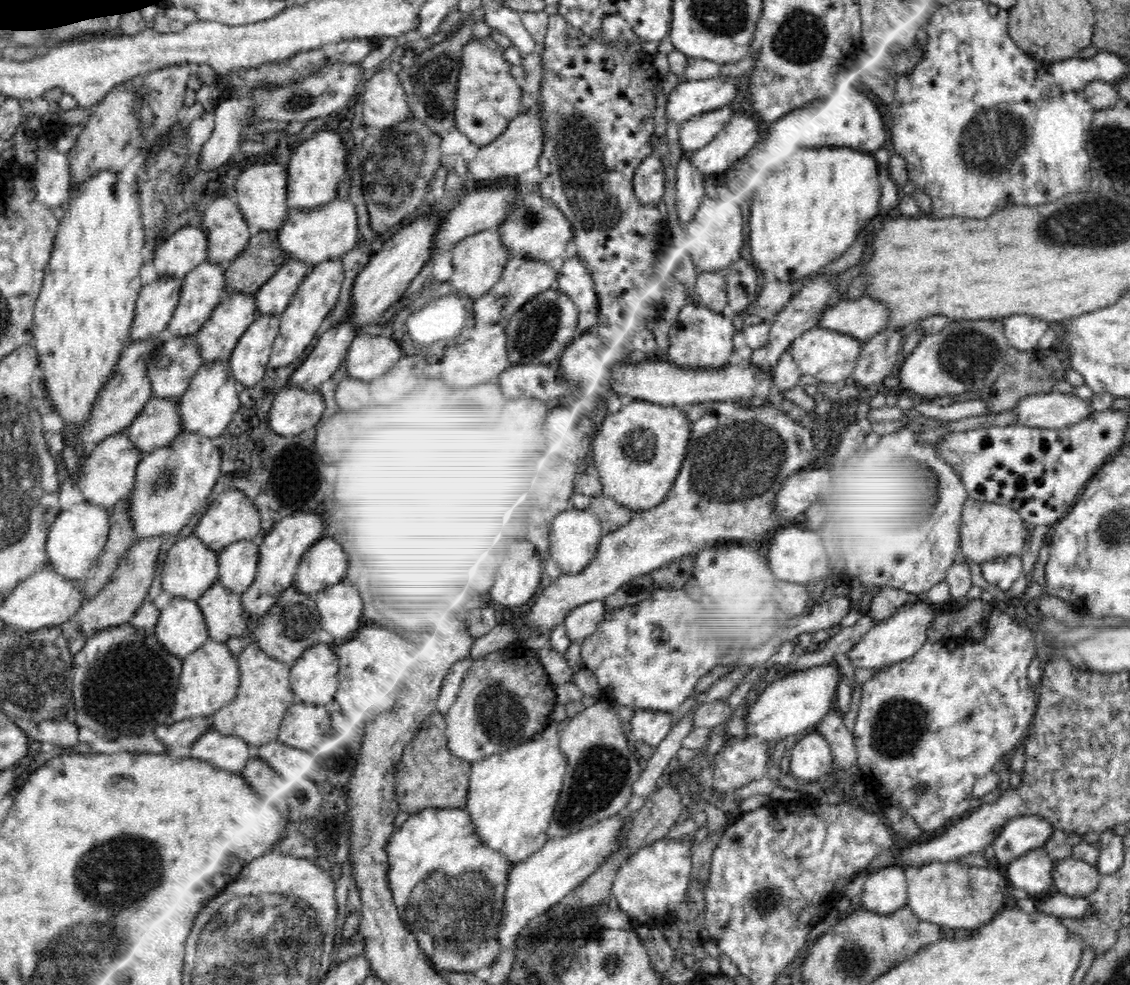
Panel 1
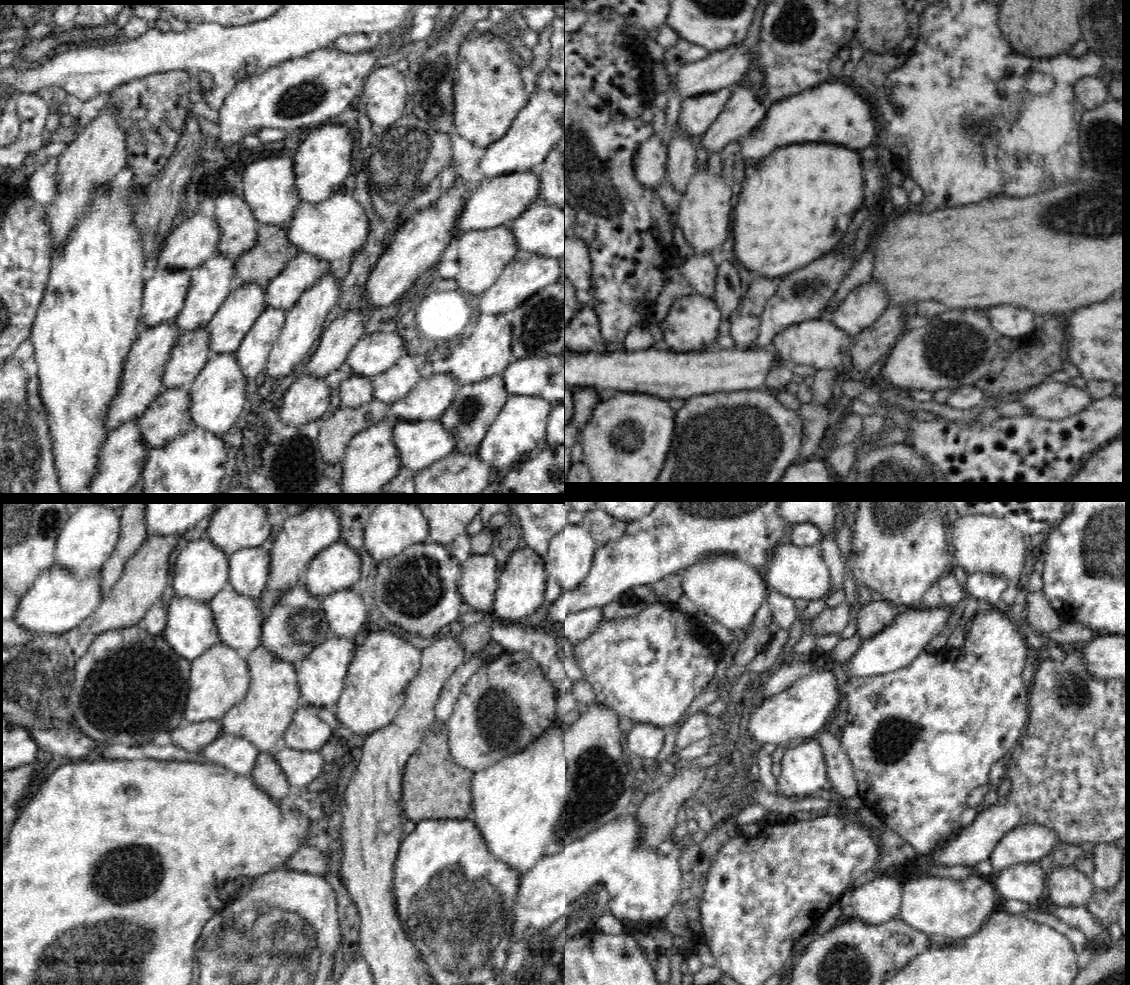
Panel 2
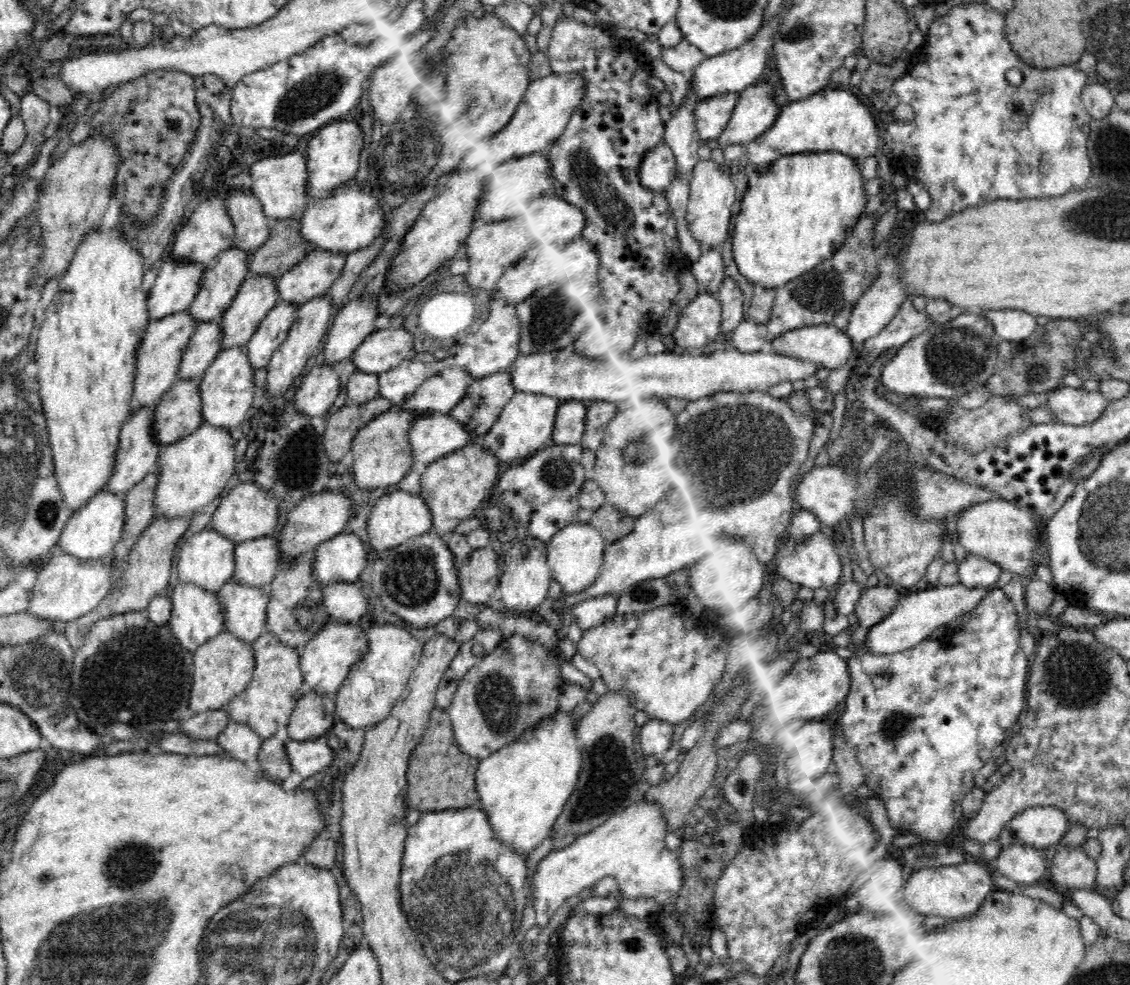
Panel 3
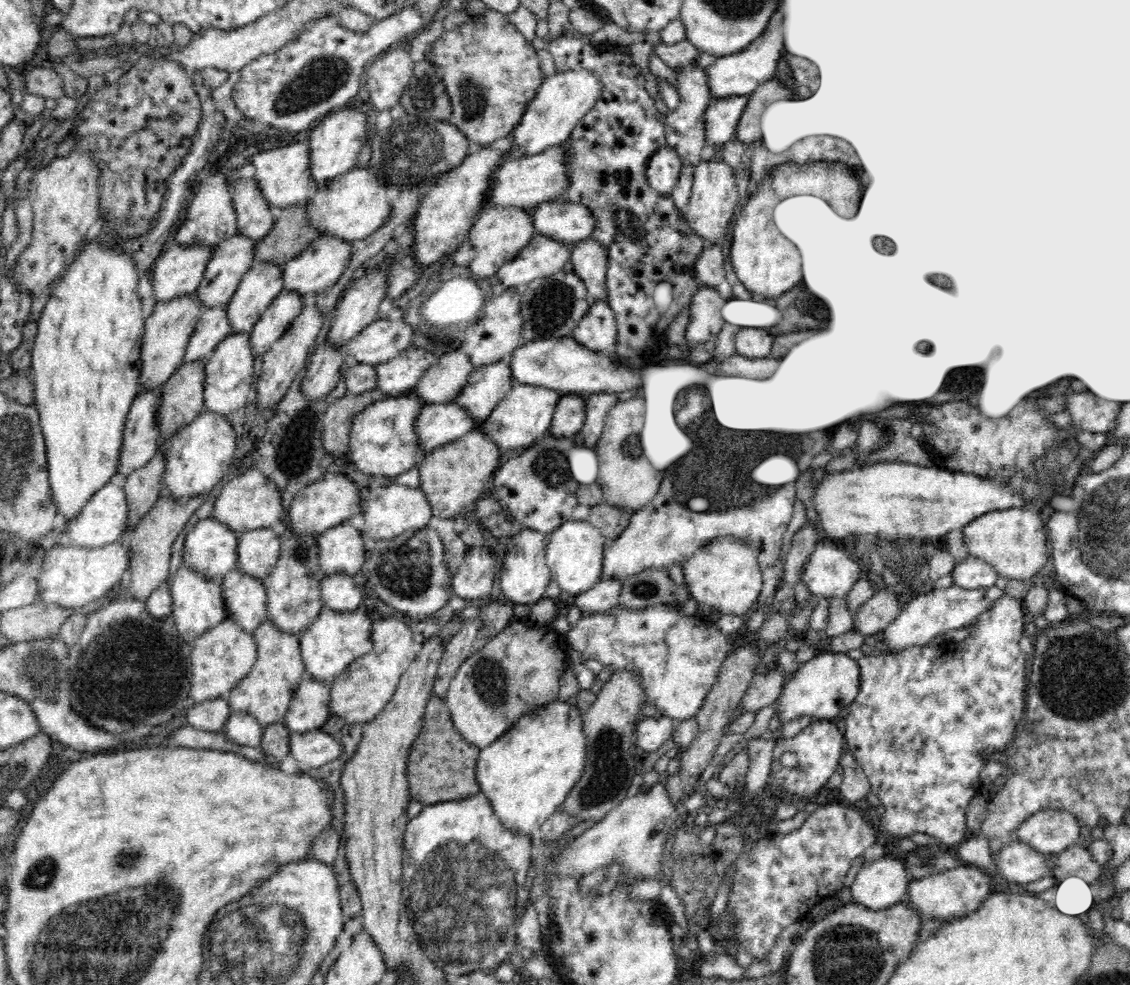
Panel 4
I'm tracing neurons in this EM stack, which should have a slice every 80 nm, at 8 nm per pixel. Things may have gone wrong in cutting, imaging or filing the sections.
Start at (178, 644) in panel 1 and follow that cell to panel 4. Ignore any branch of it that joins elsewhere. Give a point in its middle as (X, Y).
(198, 606)

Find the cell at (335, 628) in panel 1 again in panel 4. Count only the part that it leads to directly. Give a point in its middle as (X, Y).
(339, 593)

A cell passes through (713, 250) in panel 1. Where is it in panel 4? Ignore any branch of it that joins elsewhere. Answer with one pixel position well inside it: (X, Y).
(715, 193)

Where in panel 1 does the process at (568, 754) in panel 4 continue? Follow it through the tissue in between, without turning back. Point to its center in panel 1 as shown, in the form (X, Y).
(511, 797)

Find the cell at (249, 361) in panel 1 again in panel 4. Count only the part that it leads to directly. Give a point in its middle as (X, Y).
(277, 321)

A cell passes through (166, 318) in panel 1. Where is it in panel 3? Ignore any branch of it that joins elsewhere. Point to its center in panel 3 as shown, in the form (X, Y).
(179, 281)

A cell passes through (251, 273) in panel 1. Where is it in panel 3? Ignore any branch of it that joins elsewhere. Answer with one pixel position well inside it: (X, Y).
(285, 248)

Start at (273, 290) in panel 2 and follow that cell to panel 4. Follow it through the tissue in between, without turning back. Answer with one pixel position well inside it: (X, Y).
(323, 263)

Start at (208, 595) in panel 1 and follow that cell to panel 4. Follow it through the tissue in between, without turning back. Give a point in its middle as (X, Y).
(244, 598)

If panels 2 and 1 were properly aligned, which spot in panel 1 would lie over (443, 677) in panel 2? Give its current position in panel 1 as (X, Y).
(444, 662)

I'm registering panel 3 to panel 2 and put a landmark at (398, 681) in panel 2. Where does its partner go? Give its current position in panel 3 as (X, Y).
(399, 675)

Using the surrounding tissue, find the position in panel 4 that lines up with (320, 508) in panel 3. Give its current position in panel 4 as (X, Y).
(317, 503)

